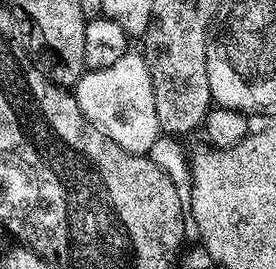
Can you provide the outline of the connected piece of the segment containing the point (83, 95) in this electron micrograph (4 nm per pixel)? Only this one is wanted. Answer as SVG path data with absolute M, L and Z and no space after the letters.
M130 51L126 55L122 55L122 59L116 60L110 67L85 71L76 80L74 96L89 125L93 125L98 131L105 133L111 141L118 143L118 147L122 147L126 151L147 155L162 137L158 123L158 111L154 111L152 76L143 52Z

